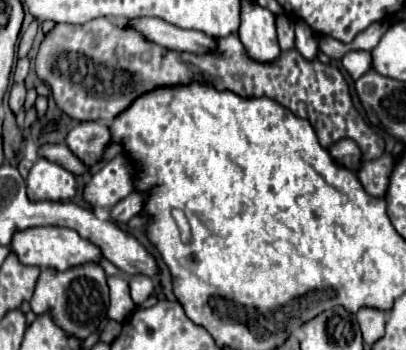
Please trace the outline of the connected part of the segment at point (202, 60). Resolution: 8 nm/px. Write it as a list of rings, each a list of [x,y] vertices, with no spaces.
[[[94,18],[80,26],[54,24],[40,44],[36,76],[50,86],[58,108],[76,120],[108,124],[114,116],[126,110],[134,98],[148,90],[198,80],[208,82],[218,90],[232,90],[240,96],[266,96],[276,100],[296,116],[308,120],[324,148],[350,136],[358,142],[364,160],[374,160],[384,154],[384,140],[356,112],[348,84],[338,68],[318,60],[310,62],[302,58],[296,48],[282,52],[282,56],[272,64],[260,64],[246,56],[236,34],[218,38],[218,52],[196,56],[164,50],[162,46],[146,40],[140,32],[120,28],[112,18]]]

